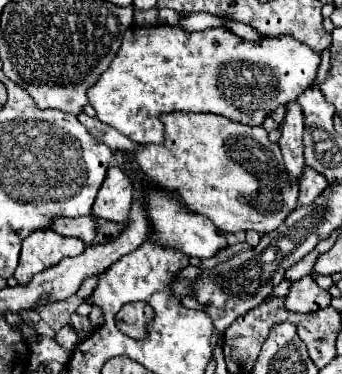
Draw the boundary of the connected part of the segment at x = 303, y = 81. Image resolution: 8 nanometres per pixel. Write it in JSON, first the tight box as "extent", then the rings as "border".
{"extent":[88,24,320,144],"border":[[[158,24],[158,26],[130,26],[122,38],[122,46],[120,46],[120,52],[116,54],[116,58],[112,60],[110,68],[96,80],[94,86],[88,88],[88,100],[92,104],[92,108],[96,110],[96,118],[100,122],[106,122],[108,126],[116,128],[118,132],[122,132],[124,136],[128,136],[130,140],[138,144],[161,144],[164,141],[164,126],[160,122],[160,114],[164,112],[216,112],[232,122],[240,122],[240,124],[248,124],[248,126],[262,126],[264,118],[270,116],[278,106],[286,106],[290,104],[292,100],[298,98],[298,94],[302,94],[306,88],[312,86],[314,78],[316,78],[316,72],[318,72],[318,66],[320,66],[320,54],[314,52],[308,44],[300,42],[300,40],[294,40],[292,36],[274,36],[274,38],[260,38],[256,42],[252,40],[242,40],[240,36],[228,32],[226,28],[210,28],[210,30],[200,30],[200,32],[186,32],[178,26],[166,26],[166,24]]]}

